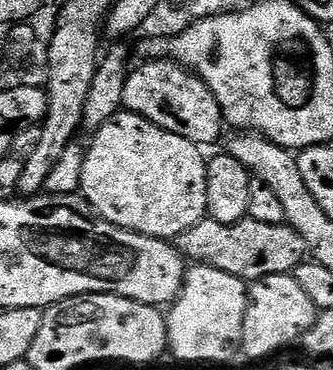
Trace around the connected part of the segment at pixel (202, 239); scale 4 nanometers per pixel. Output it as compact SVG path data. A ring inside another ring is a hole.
M208 217L179 235L175 246L192 264L221 269L221 273L229 273L248 284L256 283L261 277L292 274L297 265L305 262L303 239L292 227L286 223L265 225L250 217L233 225L221 225L221 221Z

